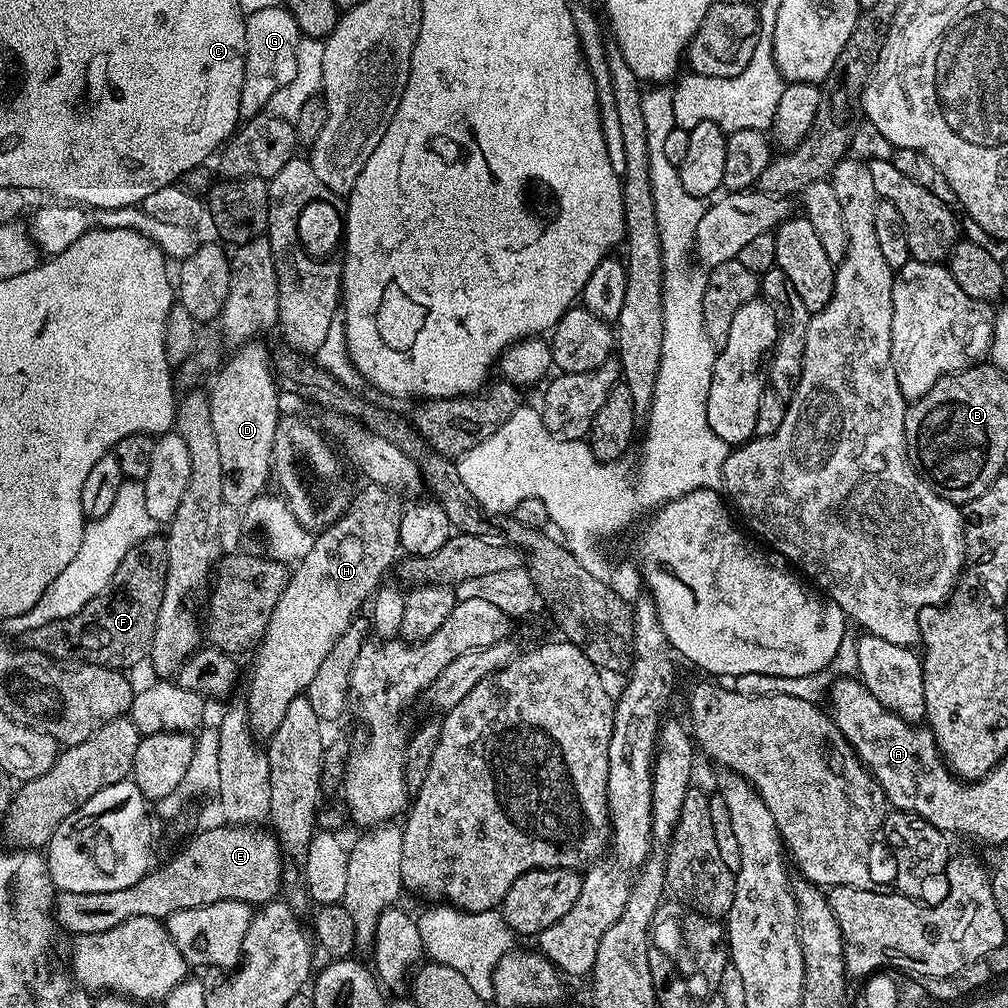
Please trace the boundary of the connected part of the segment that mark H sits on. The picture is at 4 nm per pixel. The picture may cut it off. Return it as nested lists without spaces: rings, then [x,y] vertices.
[[[365,483],[363,487],[357,496],[355,493],[349,499],[346,511],[313,539],[310,554],[306,554],[291,569],[286,590],[282,590],[282,598],[278,598],[278,606],[274,606],[274,614],[270,614],[264,637],[255,649],[256,661],[252,664],[252,677],[248,680],[246,711],[252,735],[257,738],[267,738],[278,730],[290,702],[294,702],[296,696],[307,693],[318,666],[322,666],[326,654],[330,654],[330,646],[334,646],[334,642],[342,638],[346,626],[357,619],[359,612],[356,611],[371,601],[376,589],[381,587],[383,580],[380,579],[384,571],[392,563],[397,563],[396,555],[401,555],[398,529],[402,527],[405,501],[389,488],[370,483]]]

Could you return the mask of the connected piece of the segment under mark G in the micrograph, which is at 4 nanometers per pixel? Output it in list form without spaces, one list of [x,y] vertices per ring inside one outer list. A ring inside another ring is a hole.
[[[287,7],[267,8],[247,13],[244,25],[244,81],[240,99],[241,117],[261,115],[279,87],[294,81],[298,70],[298,48],[302,37],[300,27]]]

